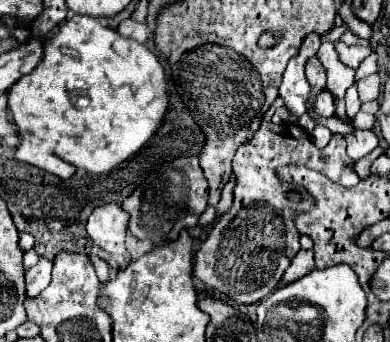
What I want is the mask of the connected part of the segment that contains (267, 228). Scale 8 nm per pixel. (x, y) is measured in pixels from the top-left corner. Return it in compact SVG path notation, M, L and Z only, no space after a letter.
M262 120L254 138L240 146L232 158L236 174L234 204L212 228L194 266L196 278L238 304L254 304L274 292L280 286L280 278L290 260L300 250L300 234L294 226L294 216L300 206L290 206L286 198L286 192L290 190L288 184L280 184L274 176L274 166L286 164L316 168L342 186L354 186L360 182L354 172L354 162L346 154L342 135L333 134L330 144L324 150L318 150L312 138L298 124L272 124Z

